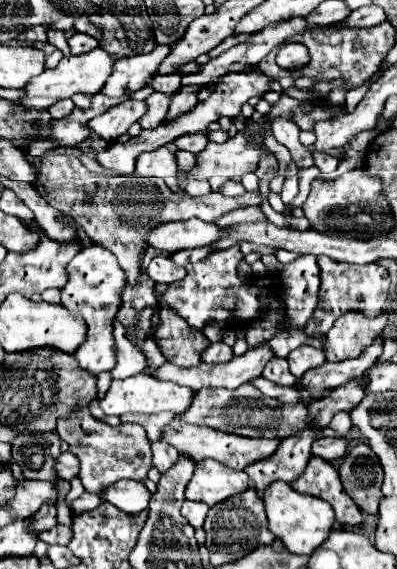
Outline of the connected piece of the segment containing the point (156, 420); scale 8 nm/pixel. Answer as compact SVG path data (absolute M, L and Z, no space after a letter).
M122 414L120 422L122 424L140 424L146 432L148 432L148 440L156 442L162 434L162 426L166 426L166 422L170 422L174 418L174 414Z

